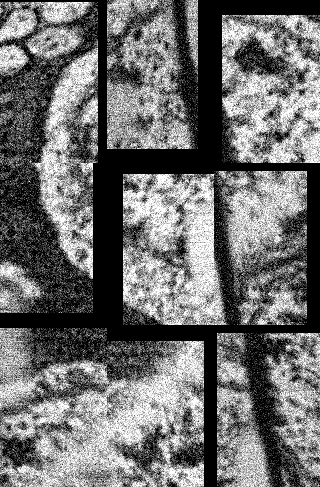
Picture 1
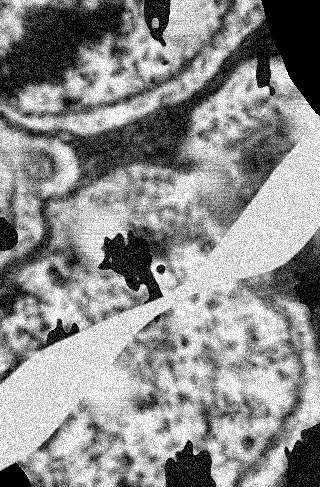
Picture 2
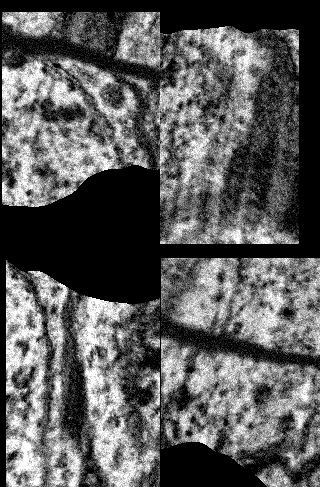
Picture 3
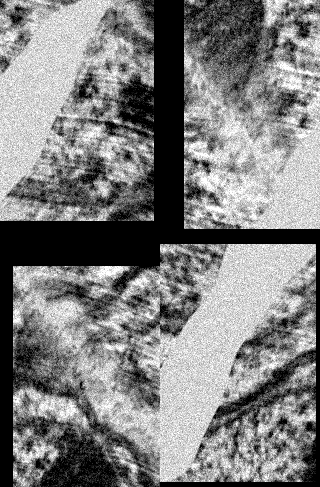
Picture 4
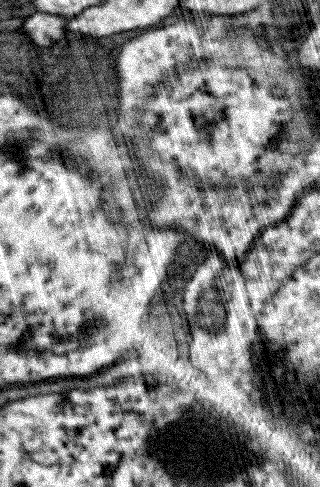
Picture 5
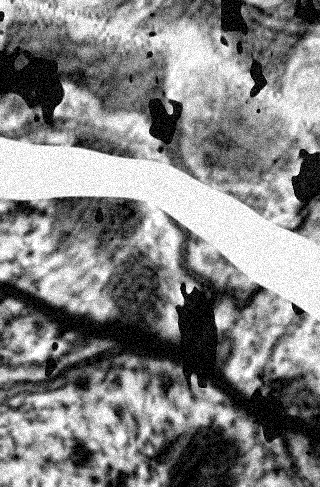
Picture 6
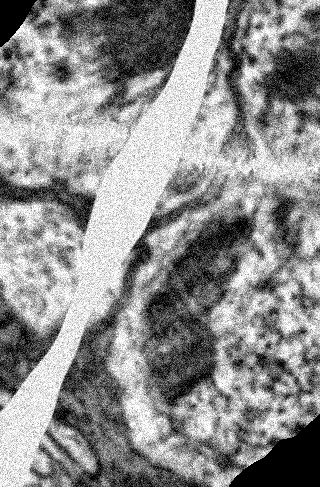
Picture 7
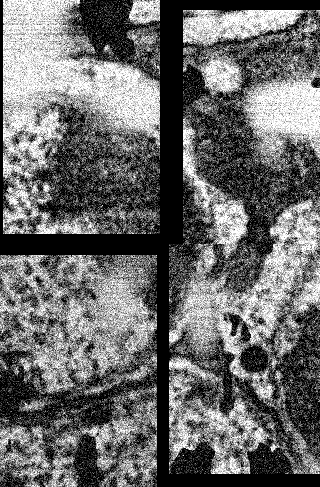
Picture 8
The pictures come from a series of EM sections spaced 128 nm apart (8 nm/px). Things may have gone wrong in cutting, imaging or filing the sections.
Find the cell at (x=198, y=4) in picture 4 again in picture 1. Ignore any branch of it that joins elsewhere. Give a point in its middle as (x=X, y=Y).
(x=6, y=60)

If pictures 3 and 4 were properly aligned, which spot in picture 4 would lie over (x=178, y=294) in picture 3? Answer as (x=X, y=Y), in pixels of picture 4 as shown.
(x=24, y=205)

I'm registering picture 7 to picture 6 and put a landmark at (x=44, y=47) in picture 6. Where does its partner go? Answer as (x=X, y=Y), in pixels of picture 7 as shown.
(x=144, y=480)

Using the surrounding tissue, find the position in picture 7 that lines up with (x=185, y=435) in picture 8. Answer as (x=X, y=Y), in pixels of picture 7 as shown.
(x=302, y=92)

